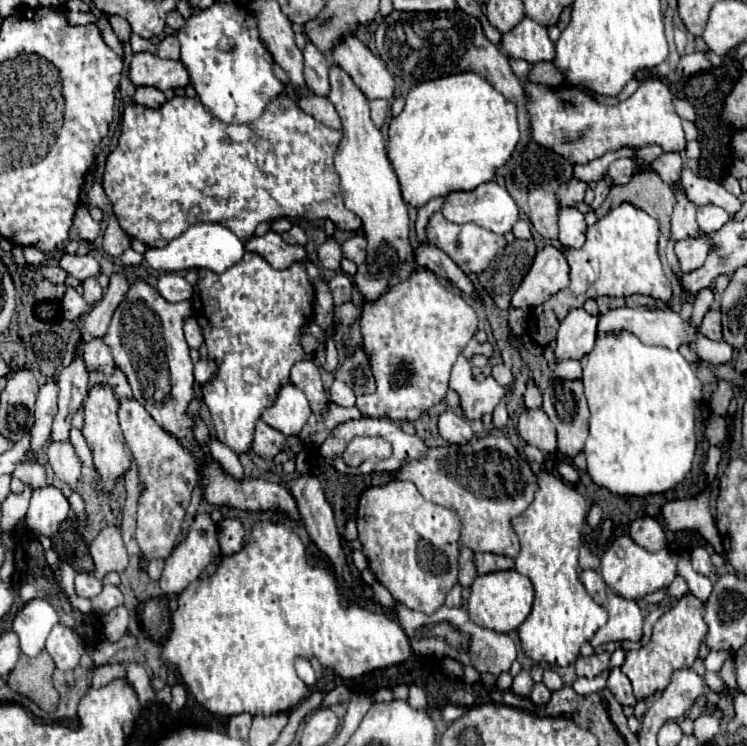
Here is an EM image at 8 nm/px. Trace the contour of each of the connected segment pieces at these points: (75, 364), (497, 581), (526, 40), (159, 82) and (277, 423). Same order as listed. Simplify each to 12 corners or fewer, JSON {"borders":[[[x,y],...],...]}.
{"borders":[[[74,357],[56,375],[52,441],[68,441],[70,419],[88,395],[88,371]],[[516,569],[478,575],[468,613],[510,633],[530,615],[534,587]],[[524,17],[498,51],[528,63],[556,55],[546,27]],[[136,53],[130,79],[160,91],[186,87],[180,61]],[[292,383],[278,391],[262,421],[298,435],[310,417],[306,395]]]}

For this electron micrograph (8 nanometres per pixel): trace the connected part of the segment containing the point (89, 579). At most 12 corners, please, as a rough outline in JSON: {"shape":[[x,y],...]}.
{"shape":[[76,575],[76,593],[92,599],[102,591],[100,579]]}

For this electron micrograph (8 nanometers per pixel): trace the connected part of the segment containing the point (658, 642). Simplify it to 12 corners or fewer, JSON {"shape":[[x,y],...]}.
{"shape":[[684,595],[628,651],[636,699],[664,691],[698,657],[704,603]]}

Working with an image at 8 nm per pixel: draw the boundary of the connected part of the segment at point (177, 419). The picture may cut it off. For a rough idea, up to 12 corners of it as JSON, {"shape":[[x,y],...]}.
{"shape":[[130,283],[104,343],[134,399],[202,461],[192,361],[168,303]]}

